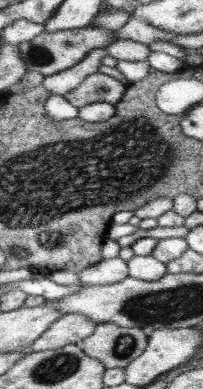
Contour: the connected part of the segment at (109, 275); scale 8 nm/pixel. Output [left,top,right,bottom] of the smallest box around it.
[77,257,129,286]

